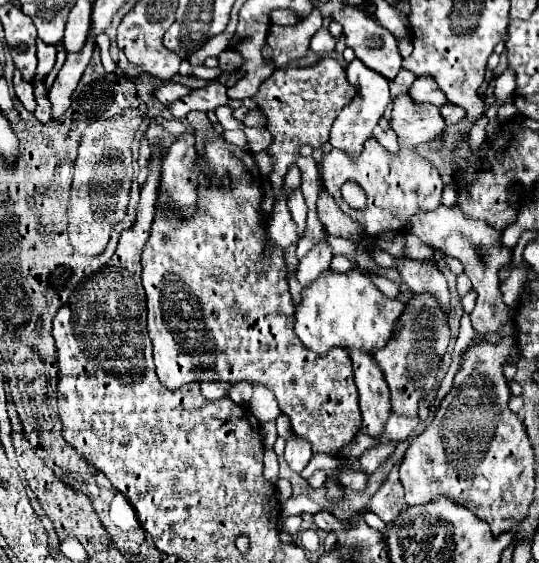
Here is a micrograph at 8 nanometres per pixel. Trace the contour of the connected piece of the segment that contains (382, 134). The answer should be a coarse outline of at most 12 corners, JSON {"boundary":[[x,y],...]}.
{"boundary":[[374,129],[374,137],[386,151],[396,153],[396,133],[382,129]]}

